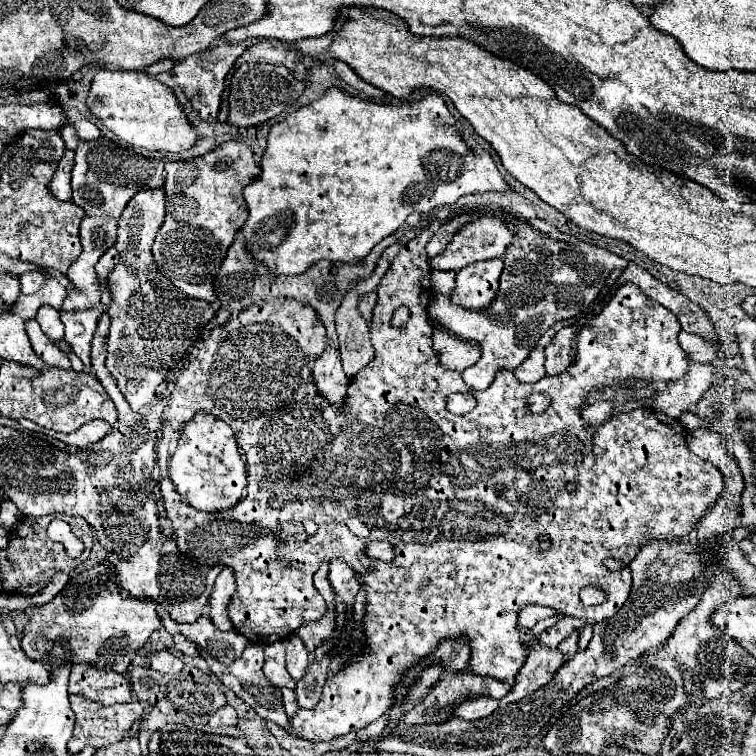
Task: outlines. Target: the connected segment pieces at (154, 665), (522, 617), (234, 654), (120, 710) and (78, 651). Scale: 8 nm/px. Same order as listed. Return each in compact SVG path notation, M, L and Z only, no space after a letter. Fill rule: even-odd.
M160 650L160 652L154 652L150 656L150 668L152 670L158 670L158 672L170 672L170 674L176 674L182 670L182 660L178 656L174 656L170 650Z
M528 604L520 610L518 614L518 624L524 626L526 630L530 630L534 626L534 616L556 616L558 612L548 608L548 606L540 606L540 604Z
M202 616L194 624L182 624L178 632L186 634L190 640L196 640L202 650L206 650L212 658L216 658L216 662L222 662L226 666L240 658L240 654L248 646L248 638L244 638L236 630L220 632L208 616Z
M73 694L69 696L69 700L76 716L74 735L67 745L70 754L80 752L87 745L94 748L102 748L102 746L108 746L108 744L114 744L114 742L122 740L124 734L128 732L128 726L132 726L132 722L136 722L144 714L140 702L128 702L116 704L116 706L102 706L81 695Z
M106 562L106 570L84 570L74 576L60 594L48 604L26 610L28 624L22 630L22 650L28 658L38 660L50 642L62 642L66 662L92 662L94 666L112 668L120 674L128 670L130 660L146 644L150 634L162 628L156 602L150 598L132 598L116 586L116 570Z

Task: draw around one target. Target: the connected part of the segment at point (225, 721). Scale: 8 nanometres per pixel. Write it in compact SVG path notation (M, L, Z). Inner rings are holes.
M222 706L216 710L218 726L236 726L236 710L232 706Z

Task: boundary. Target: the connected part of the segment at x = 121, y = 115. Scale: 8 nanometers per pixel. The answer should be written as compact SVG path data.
M98 70L86 106L92 112L92 116L102 120L120 140L138 148L180 154L196 142L196 134L188 118L184 116L178 100L174 98L172 90L140 70Z

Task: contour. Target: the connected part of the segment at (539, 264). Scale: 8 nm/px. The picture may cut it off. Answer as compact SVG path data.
M508 216L506 220L510 228L514 228L514 238L504 256L504 272L500 276L498 296L492 302L492 306L476 314L452 304L448 296L442 296L442 294L434 294L434 300L430 300L430 306L428 306L430 316L436 318L440 324L444 324L448 330L452 330L462 338L476 340L482 346L482 358L474 366L462 372L462 378L470 390L486 390L492 384L498 370L514 370L520 382L536 382L546 374L556 376L568 370L568 366L572 366L576 358L574 342L576 342L576 334L580 332L576 324L562 328L552 338L552 342L544 348L546 370L544 370L544 350L540 350L538 346L534 348L534 344L538 344L540 336L554 322L570 320L578 314L582 306L588 306L604 288L604 278L614 268L624 268L624 272L618 278L618 286L626 282L634 282L636 286L640 286L644 294L648 294L652 300L660 302L664 308L676 314L682 330L698 334L702 338L716 336L716 330L708 314L698 304L690 302L678 290L672 290L664 282L656 280L650 272L646 272L636 262L628 264L628 260L620 258L618 254L588 242L560 242L560 240L548 238L546 234L536 230L536 224L532 224L532 220L526 220L526 218Z

